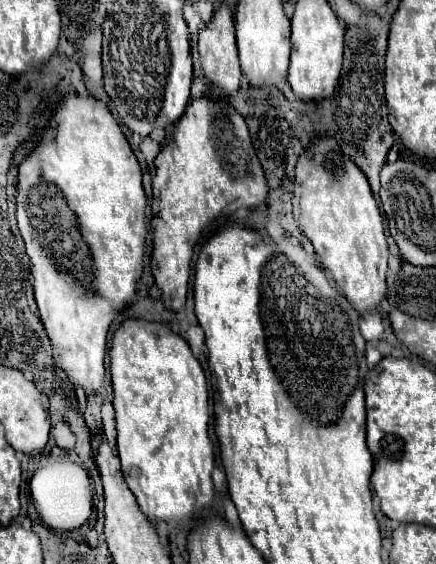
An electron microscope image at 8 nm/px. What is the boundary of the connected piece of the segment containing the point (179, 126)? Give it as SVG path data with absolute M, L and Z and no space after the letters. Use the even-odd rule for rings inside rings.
M199 95L189 101L185 113L177 123L173 123L173 129L169 127L165 133L165 143L155 157L155 177L153 177L153 253L151 253L151 265L153 265L153 277L163 293L163 303L167 309L179 311L185 305L187 285L189 285L189 273L191 273L191 255L193 247L201 235L201 229L215 221L217 217L231 215L237 211L237 207L259 207L267 199L267 181L263 175L263 169L259 165L259 159L255 155L255 149L251 145L249 129L243 119L243 115L233 107L227 105L227 97L217 95ZM161 173L169 173L169 179L165 187L161 187Z

